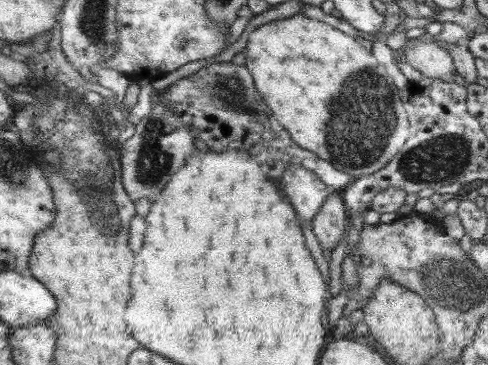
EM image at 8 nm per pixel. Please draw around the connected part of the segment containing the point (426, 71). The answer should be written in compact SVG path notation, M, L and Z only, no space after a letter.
M407 39L407 45L399 49L399 53L405 56L405 62L420 72L423 77L433 77L434 79L441 79L441 81L453 81L453 60L449 53L439 47L435 42L419 42L417 44L409 44L411 39Z

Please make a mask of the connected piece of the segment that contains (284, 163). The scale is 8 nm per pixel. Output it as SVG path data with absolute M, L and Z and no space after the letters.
M226 56L207 61L207 64L196 72L158 91L153 100L159 101L161 105L165 105L167 111L177 115L208 148L213 152L225 152L233 148L255 153L255 160L260 165L261 172L274 178L279 178L289 165L303 165L335 191L341 191L353 180L349 175L335 169L331 163L299 148L291 140L263 99L255 92L254 81L244 65L235 66Z

